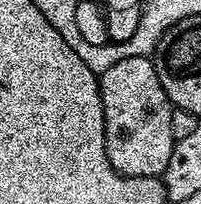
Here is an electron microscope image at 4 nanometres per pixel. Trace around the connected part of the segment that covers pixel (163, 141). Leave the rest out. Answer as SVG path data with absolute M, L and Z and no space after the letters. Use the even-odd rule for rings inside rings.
M129 57L112 63L100 74L100 99L104 103L104 148L112 167L125 177L162 177L172 158L172 111L168 95L150 57Z

